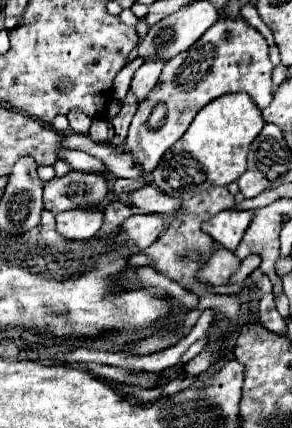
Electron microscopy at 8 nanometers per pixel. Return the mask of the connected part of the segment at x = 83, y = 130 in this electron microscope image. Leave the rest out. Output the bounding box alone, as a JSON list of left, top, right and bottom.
[68,112,92,134]

